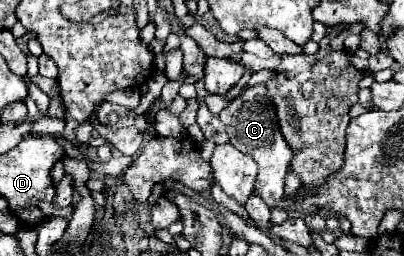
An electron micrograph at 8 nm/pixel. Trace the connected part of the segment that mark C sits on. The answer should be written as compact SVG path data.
M254 84L248 86L240 96L236 96L220 114L222 122L226 124L226 132L230 136L230 144L236 146L240 152L252 154L252 158L258 164L258 176L254 182L254 194L260 196L266 204L276 206L282 200L284 194L284 176L290 170L292 162L292 148L284 140L280 126L278 126L278 116L272 104L272 98L268 94L266 84Z

